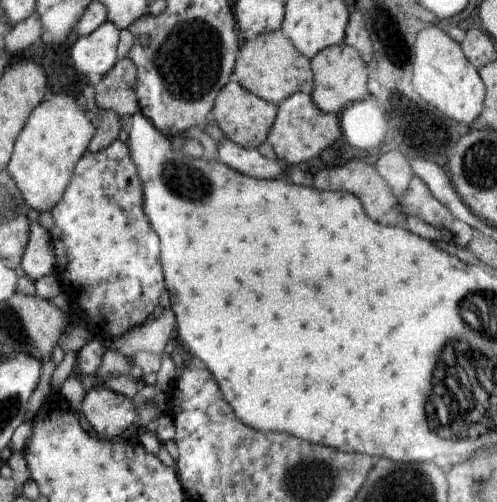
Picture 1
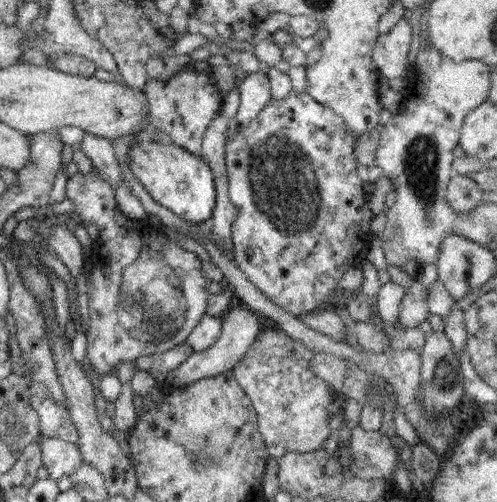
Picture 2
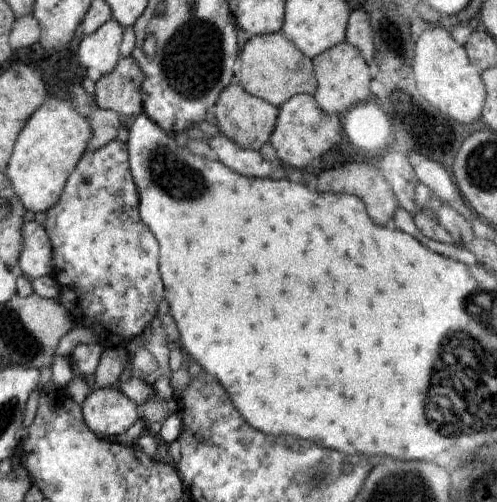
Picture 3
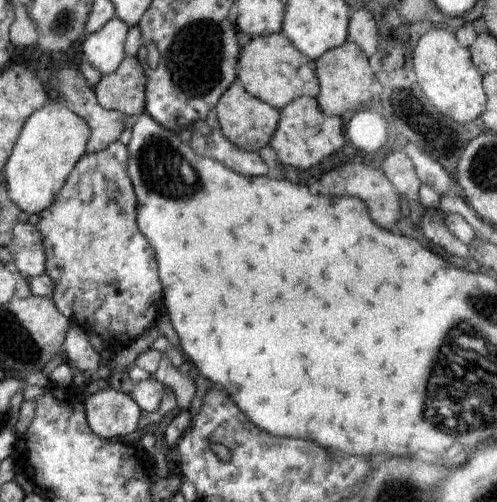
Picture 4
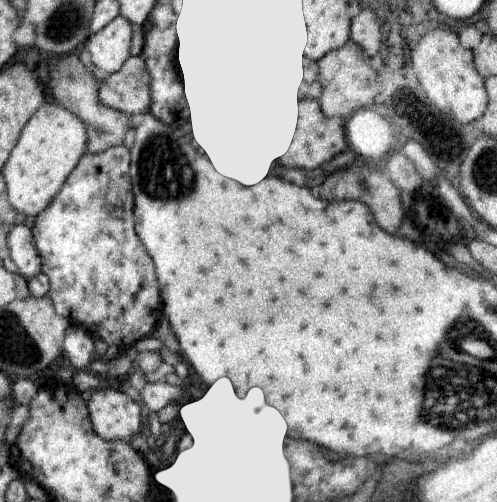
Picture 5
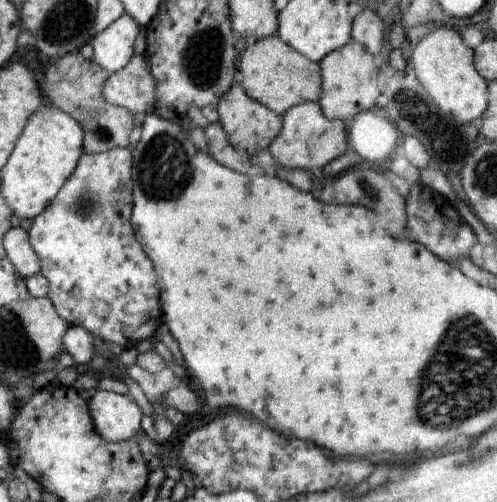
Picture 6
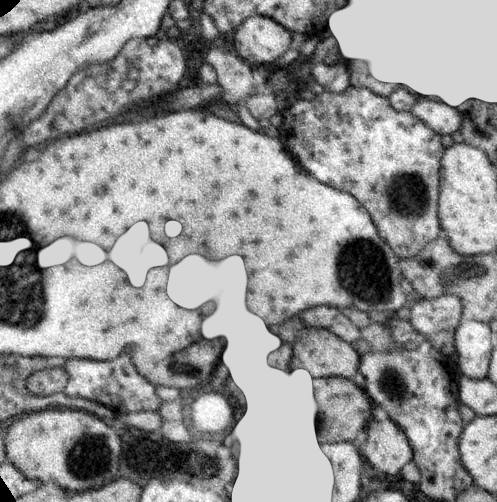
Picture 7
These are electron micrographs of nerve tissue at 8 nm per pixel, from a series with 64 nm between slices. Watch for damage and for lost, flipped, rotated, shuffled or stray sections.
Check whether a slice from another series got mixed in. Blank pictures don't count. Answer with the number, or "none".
2

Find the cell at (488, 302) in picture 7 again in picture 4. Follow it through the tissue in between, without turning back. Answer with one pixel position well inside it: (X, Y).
(106, 126)

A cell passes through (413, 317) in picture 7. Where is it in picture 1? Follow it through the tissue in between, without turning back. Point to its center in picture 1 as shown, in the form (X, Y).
(117, 91)

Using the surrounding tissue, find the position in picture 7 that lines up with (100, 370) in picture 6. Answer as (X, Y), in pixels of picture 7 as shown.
(301, 68)

